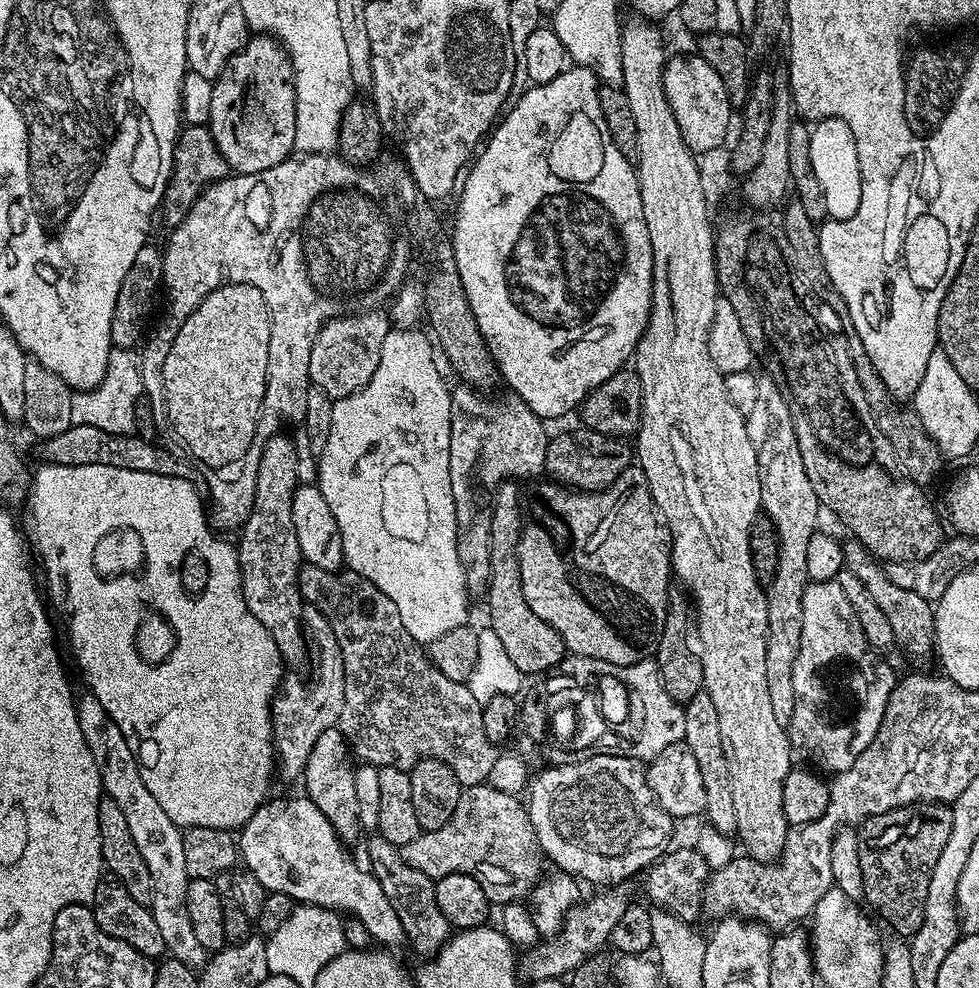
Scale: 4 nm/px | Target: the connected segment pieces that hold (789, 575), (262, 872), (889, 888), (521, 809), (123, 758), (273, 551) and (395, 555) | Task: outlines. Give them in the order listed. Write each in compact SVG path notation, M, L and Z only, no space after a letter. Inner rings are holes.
M760 374L756 380L757 390L751 397L752 409L746 412L746 430L750 434L750 442L754 442L754 454L758 458L760 506L763 515L774 522L774 530L778 534L778 568L766 586L766 690L770 694L774 718L787 726L794 714L794 658L798 658L798 646L802 642L802 594L810 583L806 574L806 545L818 531L816 519L822 513L822 505L818 494L814 494L814 486L810 486L810 478L806 478L806 466L802 466L802 454L798 450L798 438L794 434L794 422L790 418L786 398L771 376Z
M300 794L300 796L292 796L289 800L275 800L275 798L269 799L267 802L260 805L260 809L253 814L250 819L244 823L244 827L239 829L238 832L238 856L242 861L243 867L254 874L254 878L258 878L258 882L265 890L265 893L269 892L281 892L290 897L293 902L299 902L301 905L316 905L322 908L329 908L337 914L345 914L344 912L352 912L348 914L356 914L359 908L364 908L368 904L368 895L371 894L373 885L370 883L370 876L367 871L364 872L358 865L352 861L352 856L347 852L349 850L334 830L334 826L326 820L326 815L322 814L318 810L318 806L314 804L307 795Z
M910 804L906 808L895 808L881 816L871 816L863 824L859 825L856 837L858 838L858 862L862 862L862 882L864 883L864 900L869 904L886 923L892 927L891 931L901 938L910 938L922 926L924 911L926 910L926 894L930 890L930 874L934 874L934 865L942 855L946 846L946 838L950 838L950 826L952 825L952 809L947 804Z
M487 782L461 791L458 806L446 826L429 832L421 831L414 842L406 842L400 848L400 857L414 866L414 870L422 870L422 874L426 874L434 882L446 874L470 874L476 879L478 886L482 886L486 898L496 906L510 904L529 895L530 889L538 880L536 856L538 857L538 845L525 801L520 796L502 794L502 790L494 790Z
M85 691L83 695L84 697L81 695L76 701L76 713L80 718L82 734L86 738L86 746L90 746L90 754L94 754L94 762L100 771L100 787L103 795L114 801L118 810L122 810L122 814L126 814L126 823L130 826L130 834L134 837L134 842L138 845L142 858L146 858L146 866L150 869L150 886L152 887L150 905L152 917L154 922L158 922L158 931L162 933L164 947L175 959L184 964L203 965L206 953L204 947L198 942L198 938L194 938L194 926L190 926L190 914L186 914L186 890L190 877L186 870L184 832L172 821L170 814L166 814L166 810L162 810L158 798L154 798L154 794L147 790L146 784L142 780L140 766L136 761L136 753L132 752L130 746L125 742L123 734L118 728L118 723L114 722L106 710L106 706L102 706L102 702L98 702L98 698L90 691Z
M291 435L272 436L265 442L264 449L260 452L260 461L256 464L256 473L254 473L256 481L254 506L244 527L238 532L238 537L240 536L238 555L244 601L250 614L254 614L254 618L258 618L258 622L262 622L262 626L266 626L270 638L274 638L281 656L289 665L300 664L307 656L308 659L310 656L310 641L306 635L305 627L306 605L300 594L302 557L296 531L292 525L292 499L298 487L297 467L296 441Z
M396 328L389 331L380 343L378 370L374 370L374 378L370 378L365 388L360 388L349 396L341 396L333 403L329 437L326 438L326 446L322 450L319 462L318 487L322 490L322 498L326 498L326 502L330 505L330 514L334 514L334 522L338 522L340 549L344 552L344 564L362 578L374 582L374 586L378 586L378 590L382 590L382 594L386 594L386 598L390 598L390 602L398 606L398 614L402 614L402 626L406 626L406 630L415 640L431 642L442 638L442 634L455 628L463 628L469 623L470 593L464 573L464 564L458 558L456 549L456 507L450 486L450 398L452 393L449 385L444 385L444 380L440 377L440 368L436 365L437 353L434 351L434 344L429 333L420 331L416 328Z

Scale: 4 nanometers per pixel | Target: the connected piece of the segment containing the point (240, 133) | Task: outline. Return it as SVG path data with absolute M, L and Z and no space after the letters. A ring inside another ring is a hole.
M256 34L244 41L243 48L228 59L228 64L222 69L220 75L212 81L214 90L214 99L210 101L210 118L208 119L207 128L211 130L214 142L218 142L218 150L222 158L226 158L229 169L233 173L243 174L245 172L261 172L270 166L278 166L283 160L289 159L293 155L296 143L294 142L294 118L296 117L296 91L294 90L294 72L292 70L292 59L289 58L288 52L283 44L275 36L267 34Z

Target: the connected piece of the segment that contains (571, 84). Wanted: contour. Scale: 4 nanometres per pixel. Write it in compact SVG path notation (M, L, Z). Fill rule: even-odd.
M572 66L554 78L554 82L532 84L527 92L515 97L516 105L512 109L509 107L499 123L491 129L486 143L479 149L474 163L467 169L459 185L460 201L456 204L456 221L452 224L452 232L450 228L452 258L458 266L458 278L462 278L462 290L466 290L470 310L474 310L478 330L482 330L482 338L488 343L499 375L503 383L505 380L512 387L509 389L520 396L522 402L526 402L530 410L534 410L534 414L545 422L566 415L571 408L572 411L579 409L593 388L606 382L606 378L627 365L624 364L627 360L629 363L633 359L652 309L654 258L650 246L650 230L646 230L646 214L642 214L640 179L636 177L633 161L622 155L610 138L602 106L598 106L599 93L597 77L584 76L584 68Z

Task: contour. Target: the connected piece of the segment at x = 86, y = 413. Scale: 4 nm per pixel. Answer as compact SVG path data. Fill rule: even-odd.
M113 347L106 374L99 386L73 395L72 424L97 427L110 434L131 435L136 426L137 402L144 394L139 357L139 353L133 349Z

